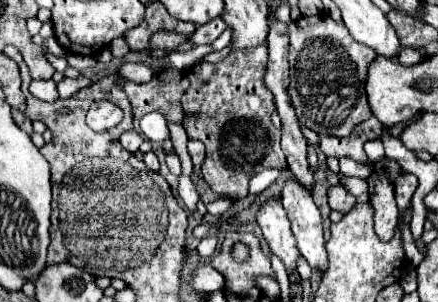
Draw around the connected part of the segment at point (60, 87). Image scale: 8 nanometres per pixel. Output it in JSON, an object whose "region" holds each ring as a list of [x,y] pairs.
{"region":[[[65,77],[61,83],[57,83],[57,91],[59,91],[61,99],[67,99],[87,85],[91,85],[91,79],[87,79],[87,77],[79,77],[79,79],[67,79]]]}

